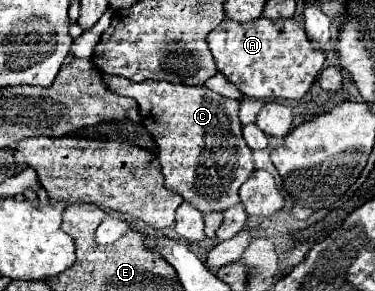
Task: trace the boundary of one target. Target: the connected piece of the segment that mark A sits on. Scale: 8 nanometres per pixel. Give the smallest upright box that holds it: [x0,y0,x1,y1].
[208,18,326,98]

